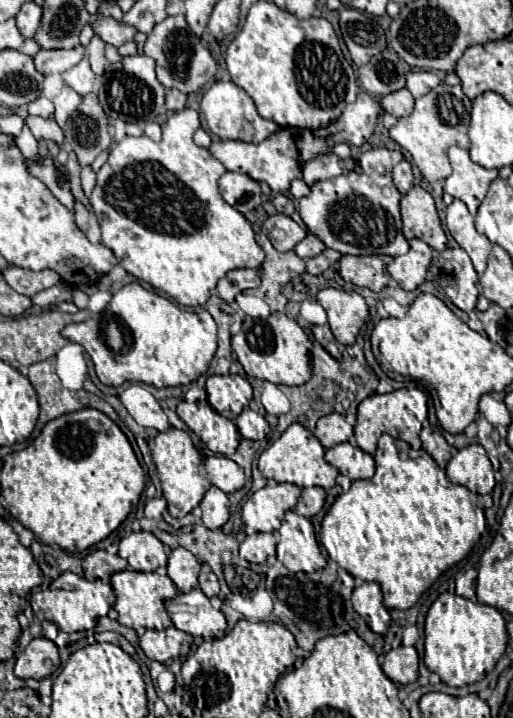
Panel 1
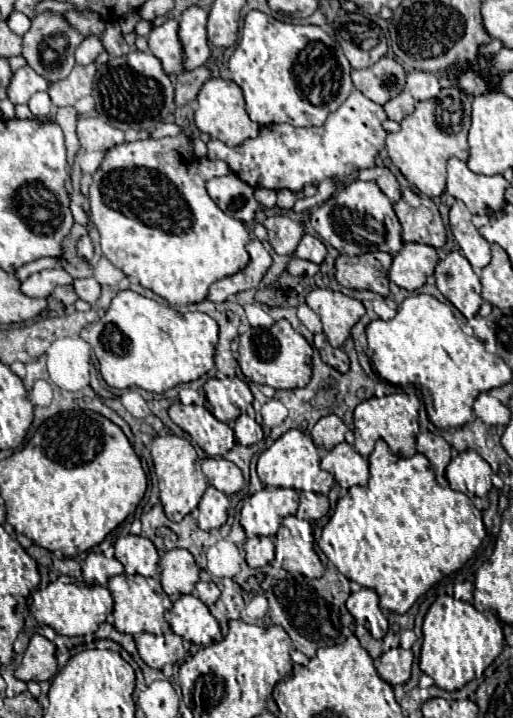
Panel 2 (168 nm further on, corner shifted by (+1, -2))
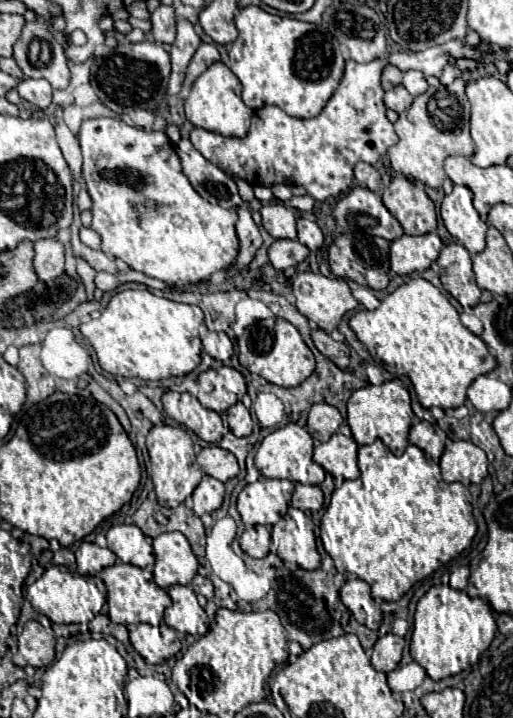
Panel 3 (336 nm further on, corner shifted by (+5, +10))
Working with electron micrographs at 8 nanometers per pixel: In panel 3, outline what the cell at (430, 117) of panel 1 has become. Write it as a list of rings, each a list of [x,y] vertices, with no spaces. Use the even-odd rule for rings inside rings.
[[[456,78],[448,86],[430,86],[424,94],[416,96],[412,106],[400,114],[394,130],[398,142],[390,146],[388,158],[394,170],[414,178],[430,188],[440,188],[444,180],[444,160],[446,156],[470,156],[474,152],[474,142],[468,132],[470,104],[464,94],[466,82]]]

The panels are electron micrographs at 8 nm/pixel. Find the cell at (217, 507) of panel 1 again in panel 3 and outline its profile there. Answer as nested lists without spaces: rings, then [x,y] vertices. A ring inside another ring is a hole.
[[[204,474],[202,482],[196,486],[194,494],[192,494],[192,500],[194,500],[194,514],[196,516],[202,516],[206,512],[214,512],[222,506],[222,500],[224,500],[224,484],[208,474]]]

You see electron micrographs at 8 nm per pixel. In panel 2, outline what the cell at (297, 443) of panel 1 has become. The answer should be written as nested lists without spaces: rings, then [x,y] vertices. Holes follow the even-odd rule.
[[[288,430],[258,458],[258,476],[266,486],[294,488],[298,492],[316,492],[316,494],[328,494],[334,484],[334,476],[320,468],[318,448],[314,446],[312,438],[300,430]]]

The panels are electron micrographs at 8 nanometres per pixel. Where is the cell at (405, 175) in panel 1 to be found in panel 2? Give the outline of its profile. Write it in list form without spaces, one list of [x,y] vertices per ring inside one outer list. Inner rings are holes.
[[[374,166],[374,168],[362,170],[362,172],[358,174],[358,178],[364,180],[364,182],[368,182],[368,180],[376,182],[378,188],[390,198],[390,202],[398,202],[398,196],[400,196],[400,184],[396,182],[394,174],[392,174],[388,168],[384,168],[384,166],[382,166],[382,168],[380,168],[380,166]]]

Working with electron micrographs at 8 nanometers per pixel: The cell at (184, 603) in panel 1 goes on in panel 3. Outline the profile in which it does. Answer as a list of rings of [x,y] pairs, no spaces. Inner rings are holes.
[[[176,584],[168,590],[168,594],[172,598],[172,606],[164,612],[164,620],[168,620],[168,626],[180,634],[204,636],[210,622],[204,608],[198,604],[194,590],[190,586]]]

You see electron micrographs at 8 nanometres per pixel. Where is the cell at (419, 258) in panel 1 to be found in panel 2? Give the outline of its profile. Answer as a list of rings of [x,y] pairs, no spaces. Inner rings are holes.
[[[404,244],[390,266],[390,280],[404,290],[418,290],[440,262],[438,252],[428,244]]]

